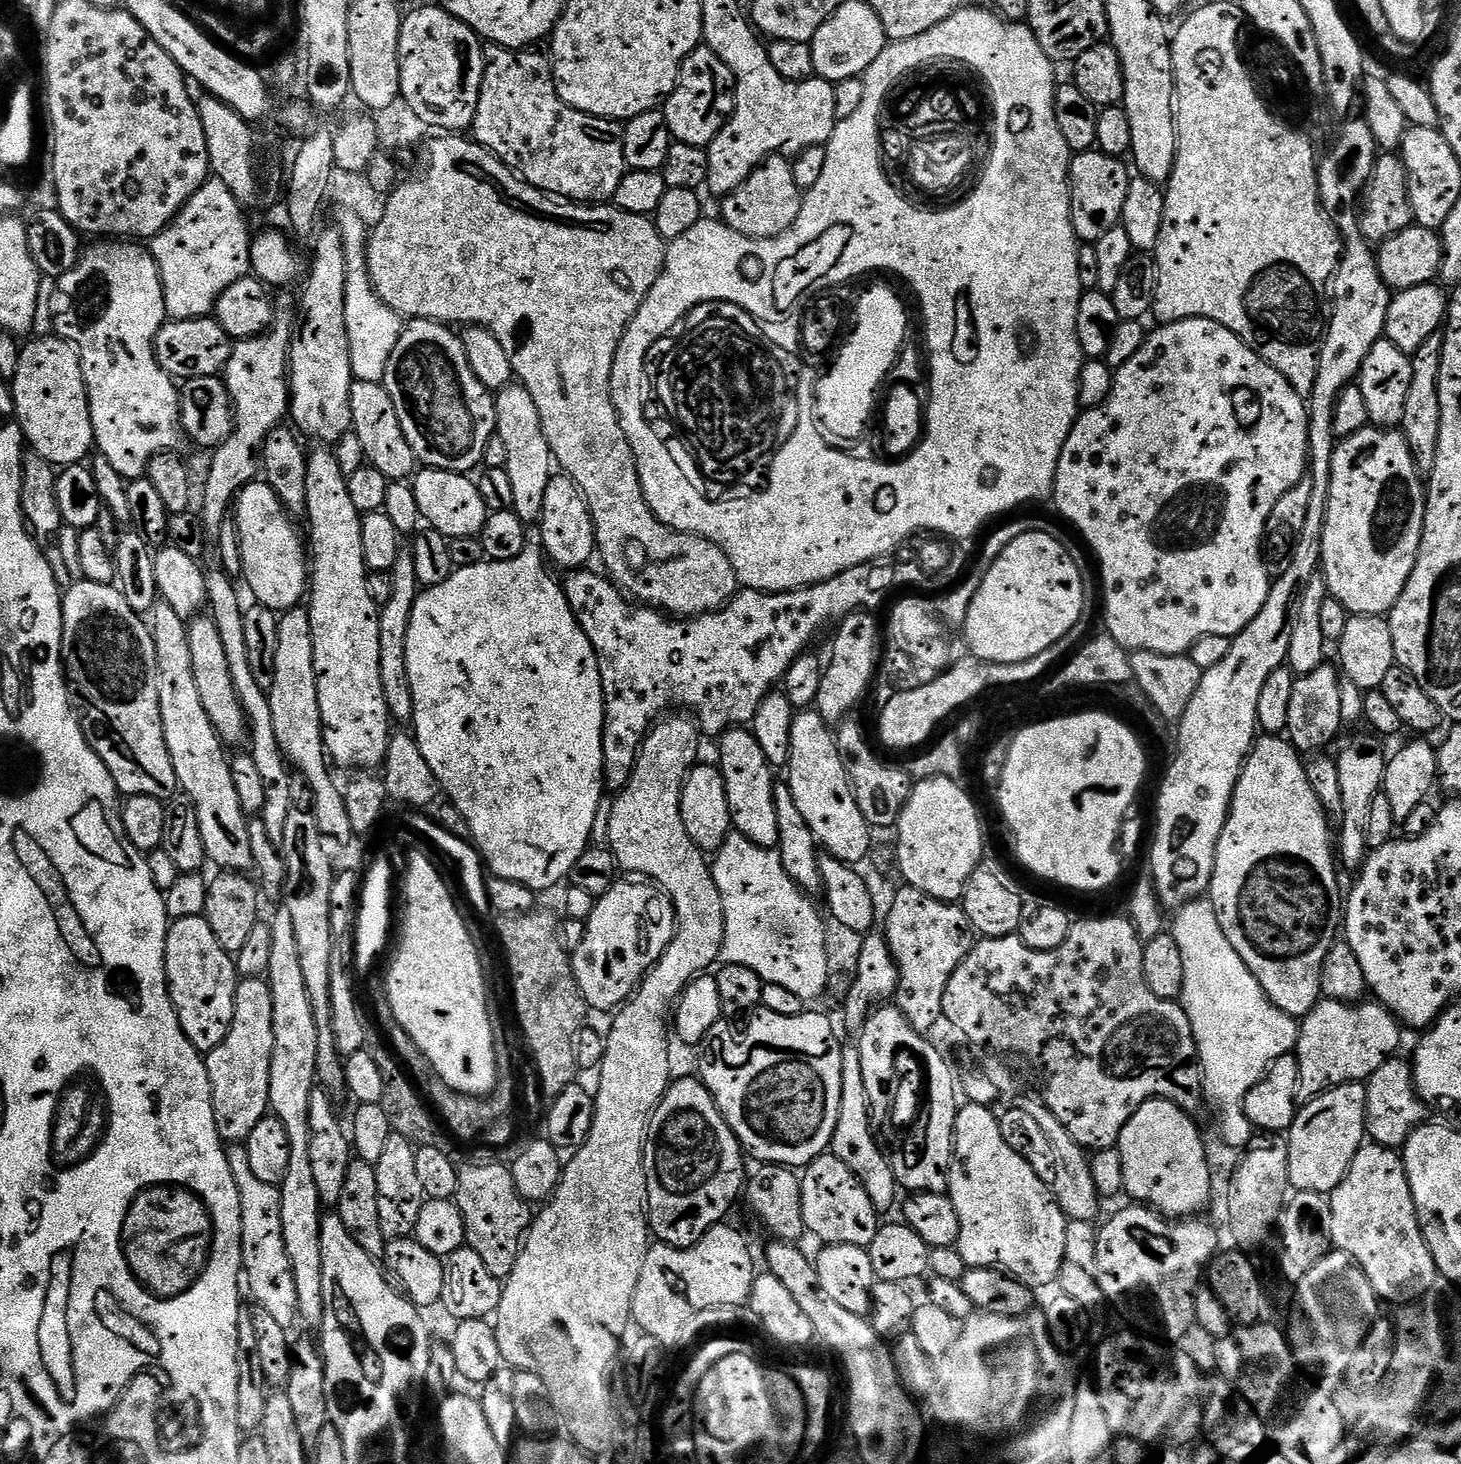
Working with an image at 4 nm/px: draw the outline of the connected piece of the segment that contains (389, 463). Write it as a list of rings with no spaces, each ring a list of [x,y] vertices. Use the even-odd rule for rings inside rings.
[[[356,380],[350,390],[350,410],[351,431],[356,432],[358,442],[362,442],[365,461],[371,467],[382,470],[382,474],[390,482],[407,481],[417,471],[418,461],[402,430],[402,422],[398,422],[398,410],[394,410],[394,398],[390,398],[383,384]]]

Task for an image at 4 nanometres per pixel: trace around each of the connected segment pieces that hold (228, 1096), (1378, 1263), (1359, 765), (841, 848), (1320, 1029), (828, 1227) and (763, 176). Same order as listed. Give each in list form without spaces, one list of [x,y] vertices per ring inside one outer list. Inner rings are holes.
[[[244,978],[236,985],[234,1018],[226,1039],[207,1053],[208,1077],[216,1129],[225,1142],[247,1141],[250,1130],[269,1115],[270,1062],[274,1050],[274,1002],[264,978]]]
[[[1368,1142],[1354,1154],[1348,1173],[1330,1194],[1330,1234],[1332,1248],[1352,1257],[1381,1301],[1403,1306],[1437,1287],[1436,1263],[1420,1229],[1404,1158],[1397,1149]]]
[[[1352,744],[1344,748],[1338,755],[1338,779],[1342,785],[1342,814],[1338,828],[1338,858],[1352,871],[1359,873],[1364,867],[1365,859],[1370,851],[1366,838],[1366,826],[1370,826],[1370,806],[1374,806],[1374,798],[1381,795],[1384,787],[1385,753],[1375,752],[1372,748],[1363,748],[1360,744]]]
[[[800,710],[796,712],[796,717],[790,730],[790,758],[786,769],[786,783],[794,794],[794,802],[798,802],[798,810],[802,810],[802,818],[810,826],[810,830],[815,834],[819,847],[827,855],[838,858],[843,864],[856,865],[860,860],[869,859],[874,847],[872,835],[873,829],[862,818],[862,810],[858,810],[858,802],[852,793],[852,779],[848,776],[846,766],[838,754],[838,746],[833,729],[815,710]]]
[[[1321,998],[1303,1017],[1294,1053],[1300,1075],[1299,1095],[1321,1096],[1339,1084],[1367,1081],[1368,1077],[1397,1055],[1402,1025],[1379,1002],[1345,1002]]]
[[[831,1154],[819,1156],[803,1169],[800,1182],[802,1218],[805,1229],[824,1244],[845,1244],[868,1248],[878,1234],[882,1220],[870,1202],[870,1194],[862,1190],[858,1178],[838,1157]]]
[[[769,156],[729,196],[723,197],[723,223],[729,224],[738,234],[746,234],[755,240],[781,236],[800,216],[802,190],[794,182],[791,163],[782,156]]]

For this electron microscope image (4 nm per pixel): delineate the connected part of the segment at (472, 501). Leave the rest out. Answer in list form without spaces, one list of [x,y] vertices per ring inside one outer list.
[[[424,466],[415,473],[411,486],[414,490],[414,498],[418,498],[418,510],[426,521],[427,527],[434,528],[449,538],[453,536],[479,537],[489,510],[486,502],[482,502],[482,494],[471,475]]]

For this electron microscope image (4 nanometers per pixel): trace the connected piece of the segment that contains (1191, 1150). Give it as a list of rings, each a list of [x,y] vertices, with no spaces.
[[[1148,1100],[1126,1122],[1118,1141],[1124,1192],[1132,1195],[1137,1205],[1154,1208],[1165,1218],[1192,1218],[1209,1207],[1206,1140],[1200,1137],[1200,1128],[1192,1120],[1173,1100]]]

